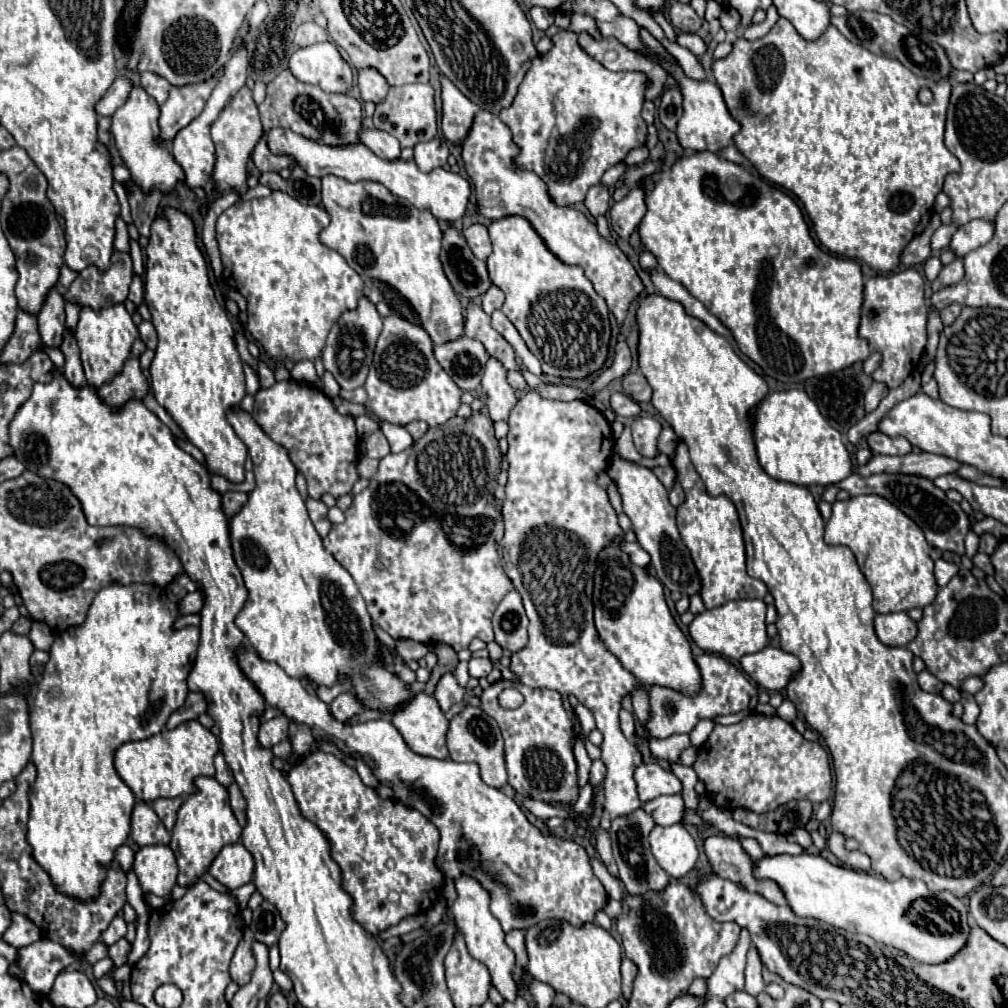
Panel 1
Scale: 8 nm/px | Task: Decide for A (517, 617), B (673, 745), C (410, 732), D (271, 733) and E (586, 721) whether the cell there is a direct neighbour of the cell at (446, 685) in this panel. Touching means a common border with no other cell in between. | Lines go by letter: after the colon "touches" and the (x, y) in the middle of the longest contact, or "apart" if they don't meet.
A: apart
B: apart
C: touches (438, 704)
D: apart
E: apart

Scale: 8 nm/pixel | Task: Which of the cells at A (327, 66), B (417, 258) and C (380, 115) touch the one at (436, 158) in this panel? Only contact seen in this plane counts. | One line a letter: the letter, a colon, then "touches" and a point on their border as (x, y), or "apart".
A: apart
B: apart
C: touches (424, 141)

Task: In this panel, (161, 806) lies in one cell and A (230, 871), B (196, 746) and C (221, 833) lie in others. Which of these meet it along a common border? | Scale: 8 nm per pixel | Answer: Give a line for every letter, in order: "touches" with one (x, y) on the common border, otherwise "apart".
A: apart
B: touches (167, 797)
C: touches (176, 813)

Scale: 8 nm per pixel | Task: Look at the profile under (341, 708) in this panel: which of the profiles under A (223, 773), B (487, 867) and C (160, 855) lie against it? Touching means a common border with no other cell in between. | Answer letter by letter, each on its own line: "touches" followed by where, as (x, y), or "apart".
A: apart
B: touches (333, 717)
C: apart

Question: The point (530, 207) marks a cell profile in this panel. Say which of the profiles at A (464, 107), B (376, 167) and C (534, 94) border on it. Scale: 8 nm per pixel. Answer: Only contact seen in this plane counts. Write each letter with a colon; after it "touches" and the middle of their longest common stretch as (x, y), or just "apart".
A: touches (470, 127)
B: touches (470, 182)
C: touches (528, 169)

